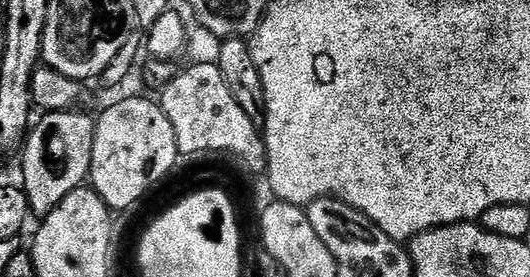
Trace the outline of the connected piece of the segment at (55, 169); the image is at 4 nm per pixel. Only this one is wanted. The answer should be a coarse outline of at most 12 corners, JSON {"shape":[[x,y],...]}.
{"shape":[[48,112],[30,129],[28,200],[58,202],[88,179],[95,120]]}

